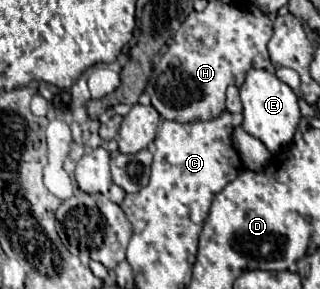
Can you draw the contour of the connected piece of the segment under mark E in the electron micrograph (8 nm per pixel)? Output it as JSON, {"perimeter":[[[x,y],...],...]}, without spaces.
{"perimeter":[[[249,69],[245,83],[241,85],[241,101],[243,101],[243,115],[245,115],[243,129],[251,137],[263,141],[271,153],[281,151],[281,147],[287,147],[293,141],[293,135],[301,119],[299,99],[287,83],[277,79],[273,71]]]}

